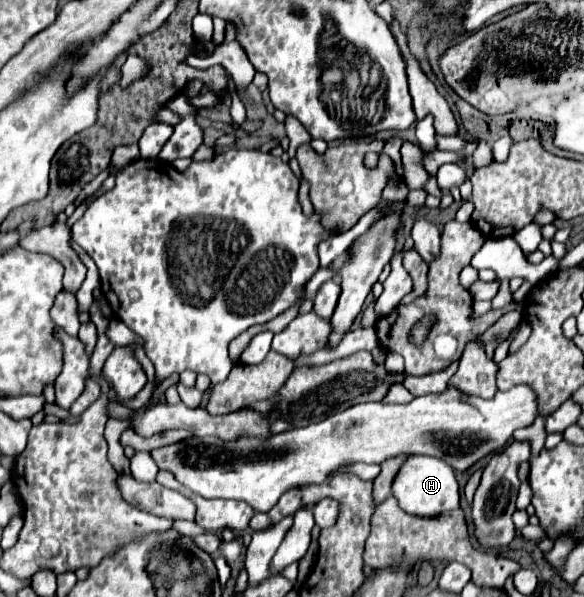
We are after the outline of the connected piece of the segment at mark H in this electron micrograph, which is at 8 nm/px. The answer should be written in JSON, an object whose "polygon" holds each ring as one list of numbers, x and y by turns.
{"polygon":[[411,455,393,483,393,495,399,501,399,507,411,515,419,517,435,517,443,511,459,509,459,483,455,479,455,471,443,463,443,459,431,459,423,455]]}

